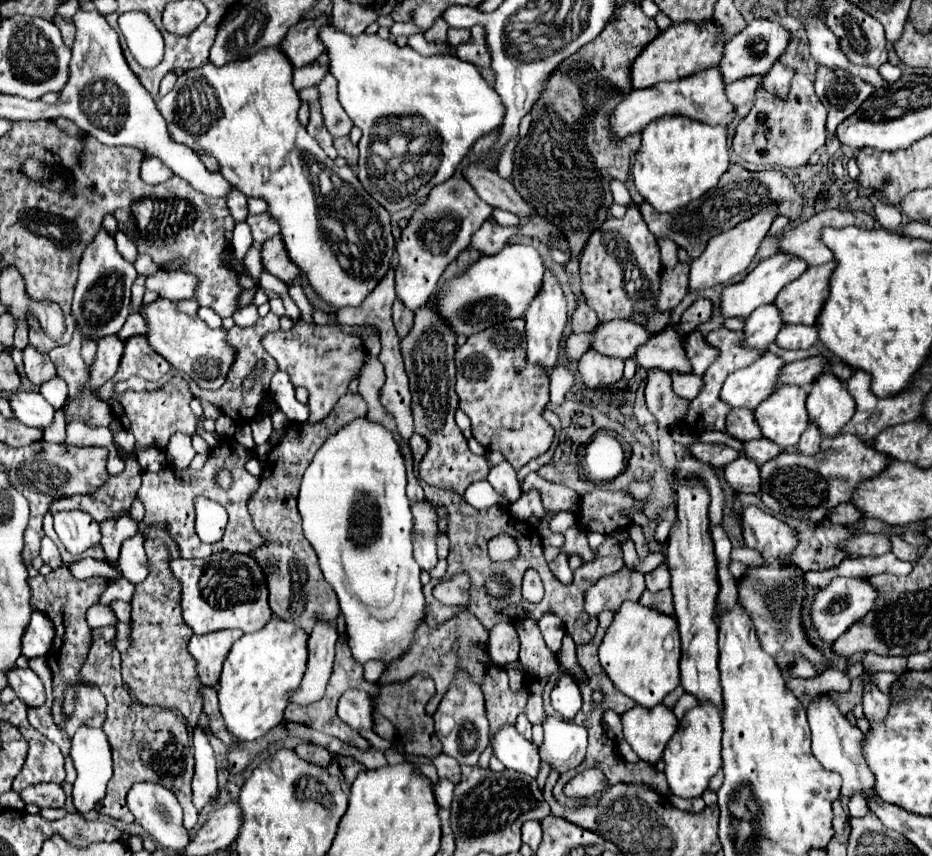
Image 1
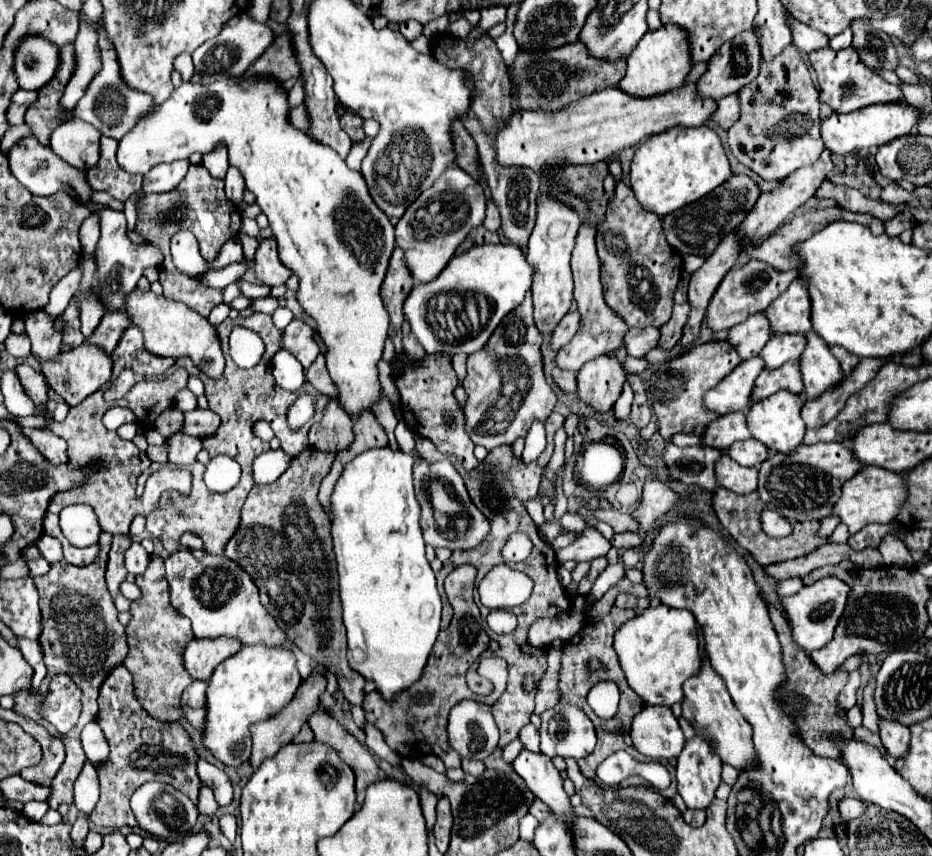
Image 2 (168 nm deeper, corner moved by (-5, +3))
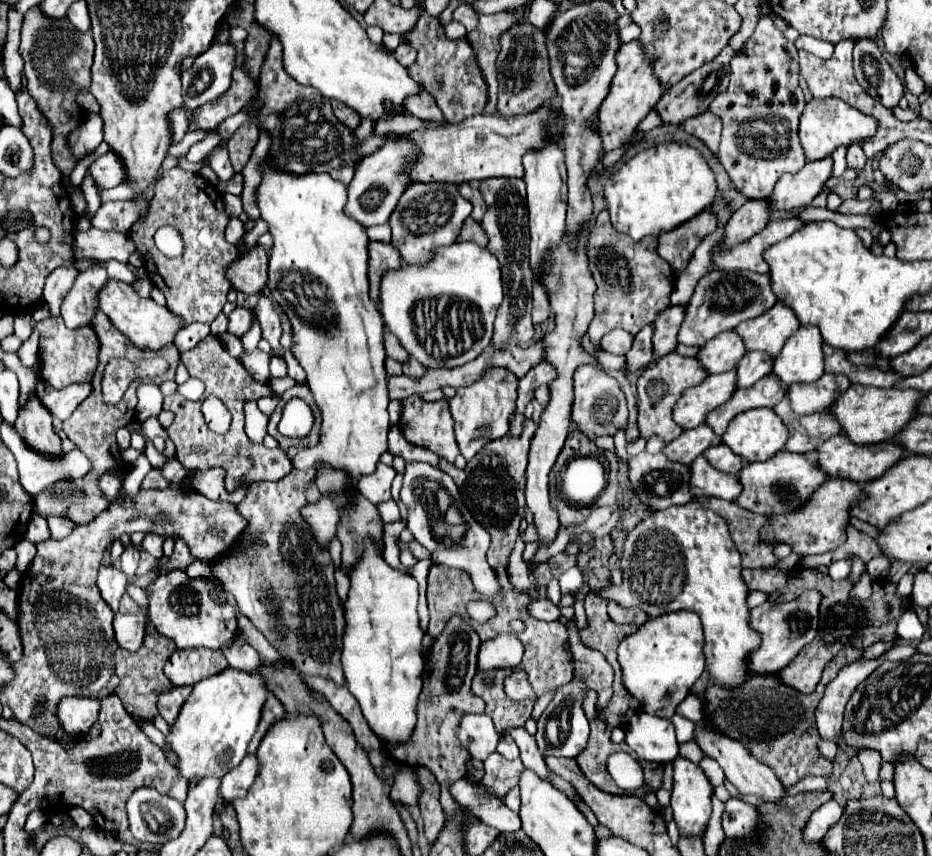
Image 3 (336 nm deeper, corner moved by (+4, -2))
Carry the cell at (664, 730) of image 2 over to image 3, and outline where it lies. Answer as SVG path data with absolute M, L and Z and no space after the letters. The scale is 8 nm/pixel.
M638 712L630 718L626 728L626 744L640 760L646 762L666 764L678 756L674 724L646 712Z

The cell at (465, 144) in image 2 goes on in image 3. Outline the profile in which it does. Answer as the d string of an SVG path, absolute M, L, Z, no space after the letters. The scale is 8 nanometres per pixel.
M420 90L420 94L408 96L408 98L404 100L404 106L406 106L406 110L408 110L410 114L414 114L414 116L418 116L418 118L422 118L422 120L430 120L434 128L446 124L446 120L444 120L444 116L440 114L440 110L438 110L438 106L436 106L432 94L428 94L426 90Z

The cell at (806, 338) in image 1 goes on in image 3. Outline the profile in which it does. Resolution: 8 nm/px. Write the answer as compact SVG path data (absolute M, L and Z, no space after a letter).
M748 352L736 364L736 388L750 388L754 382L772 372L772 362L766 354Z

